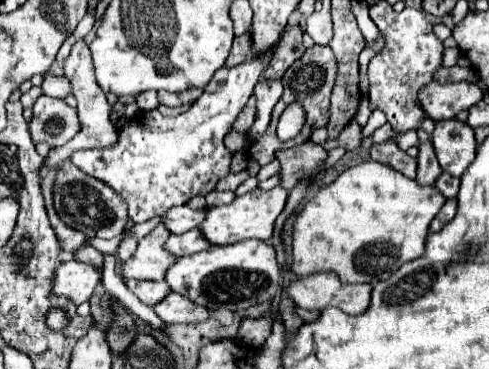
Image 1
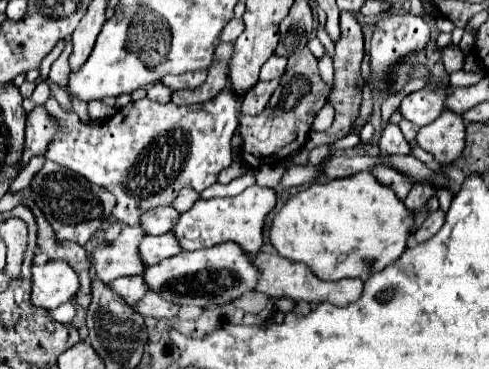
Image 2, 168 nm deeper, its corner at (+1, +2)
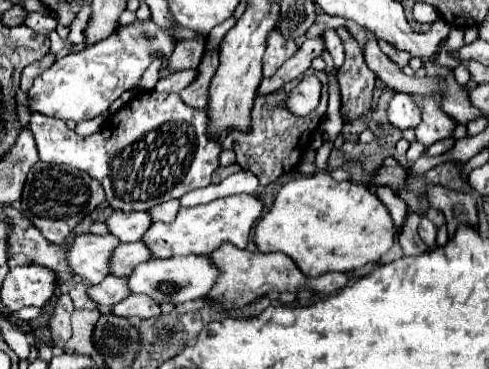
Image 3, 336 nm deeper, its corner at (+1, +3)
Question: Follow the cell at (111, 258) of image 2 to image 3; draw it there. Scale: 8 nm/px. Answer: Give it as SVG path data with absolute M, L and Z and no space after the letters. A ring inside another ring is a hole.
M81 234L73 238L65 258L73 274L89 284L99 284L109 274L109 258L117 244L117 238L111 234Z

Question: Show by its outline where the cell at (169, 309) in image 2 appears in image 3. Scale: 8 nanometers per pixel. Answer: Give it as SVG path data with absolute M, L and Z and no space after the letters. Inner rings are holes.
M129 294L123 302L115 304L111 308L111 312L115 316L123 316L123 318L153 318L153 316L161 314L159 304L155 304L145 294Z

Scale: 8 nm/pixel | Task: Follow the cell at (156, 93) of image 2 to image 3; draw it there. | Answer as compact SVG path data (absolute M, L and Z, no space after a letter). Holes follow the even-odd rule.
M181 70L181 72L175 72L173 76L161 78L155 88L157 88L159 92L181 92L181 90L187 88L195 78L197 78L197 70Z

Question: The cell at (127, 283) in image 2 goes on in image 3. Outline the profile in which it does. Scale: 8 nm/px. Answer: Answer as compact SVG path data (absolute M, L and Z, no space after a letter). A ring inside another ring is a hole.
M107 276L101 284L89 286L87 296L99 306L113 306L129 296L129 288L125 286L125 278Z

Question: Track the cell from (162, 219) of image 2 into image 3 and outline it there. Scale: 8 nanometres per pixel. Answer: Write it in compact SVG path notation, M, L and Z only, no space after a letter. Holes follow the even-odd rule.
M113 212L107 220L107 230L119 242L137 242L143 238L145 230L151 226L151 218L147 212Z

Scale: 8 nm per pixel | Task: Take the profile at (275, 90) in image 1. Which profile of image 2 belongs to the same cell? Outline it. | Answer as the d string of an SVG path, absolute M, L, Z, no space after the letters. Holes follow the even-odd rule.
M273 55L261 69L261 75L259 75L259 81L271 81L271 79L279 79L285 71L285 65L287 65L287 59L281 59L277 55Z

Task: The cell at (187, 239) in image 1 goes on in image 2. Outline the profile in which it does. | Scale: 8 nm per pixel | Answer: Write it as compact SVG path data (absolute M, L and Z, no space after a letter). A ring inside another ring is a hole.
M167 233L167 235L161 235L161 237L151 237L147 235L143 241L141 241L141 259L147 261L147 265L155 265L159 261L163 261L165 257L171 257L171 255L177 255L181 253L181 245L177 243L177 237Z

